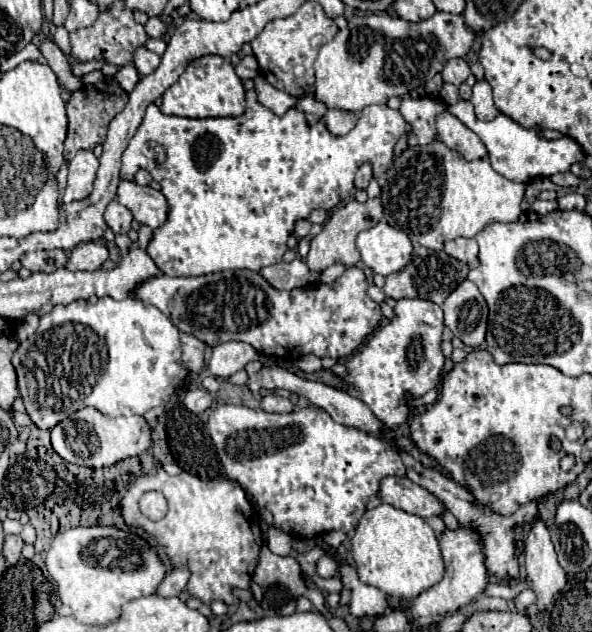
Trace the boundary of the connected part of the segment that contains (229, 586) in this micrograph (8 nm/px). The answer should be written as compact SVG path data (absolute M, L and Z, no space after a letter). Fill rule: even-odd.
M160 470L154 476L140 476L120 500L120 510L128 526L144 528L160 542L174 566L186 564L190 568L192 576L186 590L194 598L200 598L204 604L214 600L222 600L228 606L238 604L234 590L250 586L262 546L262 532L246 492L236 482L204 482L188 472L170 476ZM148 490L158 490L168 500L166 520L152 522L138 510L138 500Z

